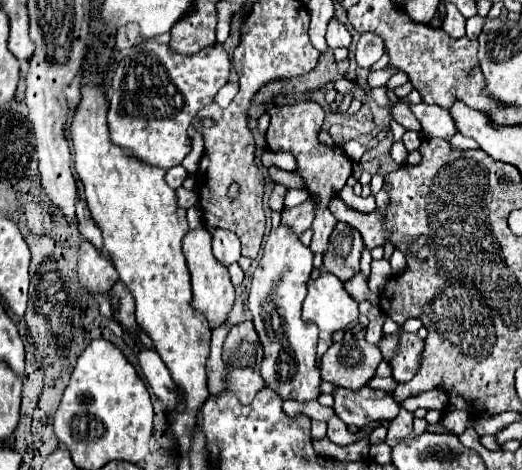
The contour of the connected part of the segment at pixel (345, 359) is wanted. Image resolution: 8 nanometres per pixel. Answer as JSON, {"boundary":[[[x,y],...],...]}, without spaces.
{"boundary":[[[346,332],[342,342],[336,342],[320,358],[320,374],[324,382],[342,386],[348,390],[358,390],[374,378],[382,354],[378,346],[366,340],[356,340]]]}

